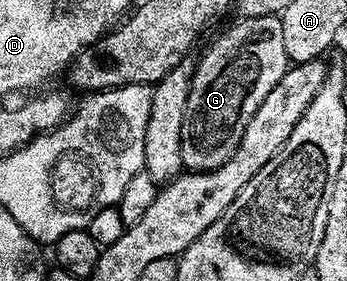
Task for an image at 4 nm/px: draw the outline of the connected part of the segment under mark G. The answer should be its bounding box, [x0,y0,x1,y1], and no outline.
[181,16,288,171]

